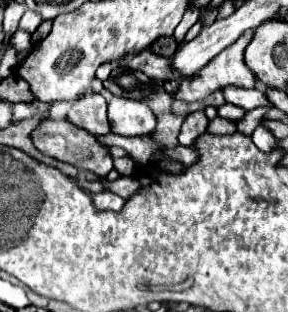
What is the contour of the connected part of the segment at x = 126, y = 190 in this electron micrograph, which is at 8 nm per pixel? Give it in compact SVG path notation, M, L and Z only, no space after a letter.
M121 176L121 178L113 180L113 182L109 182L107 178L101 178L99 182L103 184L105 190L109 190L109 192L113 192L113 194L125 198L125 200L139 188L139 182L133 176Z

